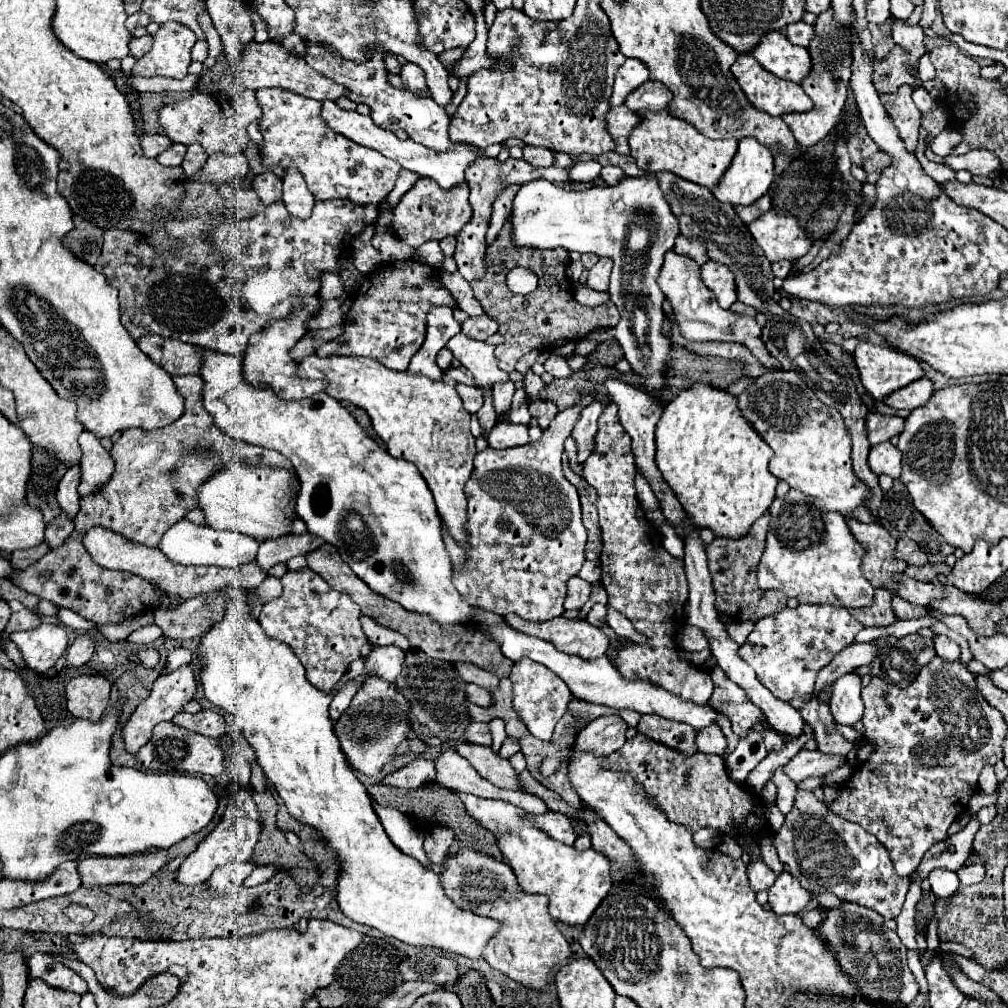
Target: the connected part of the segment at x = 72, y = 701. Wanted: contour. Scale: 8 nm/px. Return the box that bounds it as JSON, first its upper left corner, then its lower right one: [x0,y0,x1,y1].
[66,675,110,719]

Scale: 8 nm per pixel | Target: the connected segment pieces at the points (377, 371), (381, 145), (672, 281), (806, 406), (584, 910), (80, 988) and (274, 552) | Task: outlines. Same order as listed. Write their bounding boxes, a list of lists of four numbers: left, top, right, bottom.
[[298,355,478,551],[322,101,476,189],[658,251,780,367],[738,371,872,517],[498,817,612,927],[28,953,88,995],[256,533,324,571]]

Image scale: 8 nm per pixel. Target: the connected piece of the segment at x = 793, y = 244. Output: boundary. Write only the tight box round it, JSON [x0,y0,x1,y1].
[748,209,814,263]

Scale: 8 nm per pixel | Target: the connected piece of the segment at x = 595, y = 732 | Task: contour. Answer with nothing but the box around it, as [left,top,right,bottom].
[574,715,628,755]

